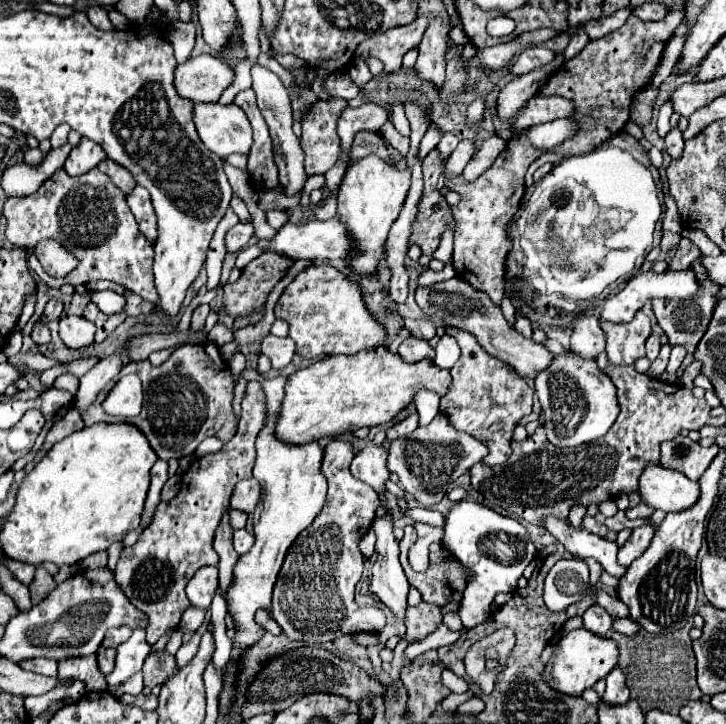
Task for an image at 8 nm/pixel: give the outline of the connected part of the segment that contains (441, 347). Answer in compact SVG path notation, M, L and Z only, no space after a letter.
M444 334L444 336L440 338L440 342L436 344L434 350L436 350L434 364L436 364L438 368L444 368L444 370L450 370L450 368L454 366L454 362L458 360L458 354L460 354L458 344L456 344L454 338L450 338L448 334Z

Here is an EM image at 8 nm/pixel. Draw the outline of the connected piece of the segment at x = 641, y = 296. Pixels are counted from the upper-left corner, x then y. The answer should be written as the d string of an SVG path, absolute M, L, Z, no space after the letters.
M682 270L682 272L662 272L662 274L654 274L654 272L640 272L636 276L630 278L630 282L624 286L624 290L620 290L618 294L610 296L602 310L600 310L600 318L604 322L630 322L634 318L634 314L644 306L644 302L654 300L654 298L662 298L662 300L684 300L684 298L692 298L698 292L698 280L694 278L692 270Z

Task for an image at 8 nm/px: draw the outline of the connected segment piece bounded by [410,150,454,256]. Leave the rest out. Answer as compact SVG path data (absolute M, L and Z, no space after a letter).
M432 150L422 162L424 190L418 202L418 214L410 234L410 244L420 246L420 250L428 256L438 248L442 234L454 222L450 206L438 190L440 170L442 170L442 160L438 156L438 150Z

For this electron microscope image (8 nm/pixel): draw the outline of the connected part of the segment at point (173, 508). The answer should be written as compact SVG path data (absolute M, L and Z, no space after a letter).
M248 382L248 392L242 400L240 426L236 436L222 446L222 450L194 460L188 472L182 476L180 490L170 502L160 502L152 524L142 532L140 540L132 548L124 548L114 570L116 584L130 598L130 602L148 616L146 642L156 644L170 628L178 628L184 610L190 606L186 598L186 584L194 572L202 566L214 566L218 554L214 554L212 540L214 530L222 518L222 510L228 508L230 490L238 480L252 476L256 460L254 442L264 426L264 392L260 382Z

